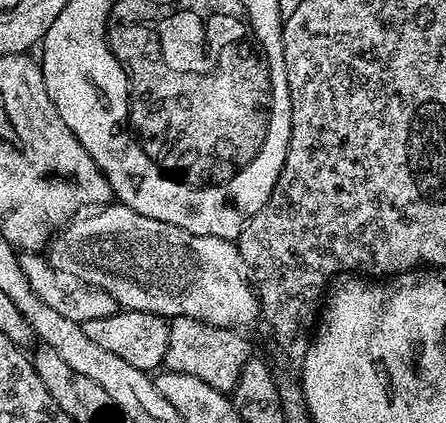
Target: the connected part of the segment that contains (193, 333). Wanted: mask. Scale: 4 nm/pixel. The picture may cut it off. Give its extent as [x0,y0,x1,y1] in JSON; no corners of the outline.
[164,316,250,394]

